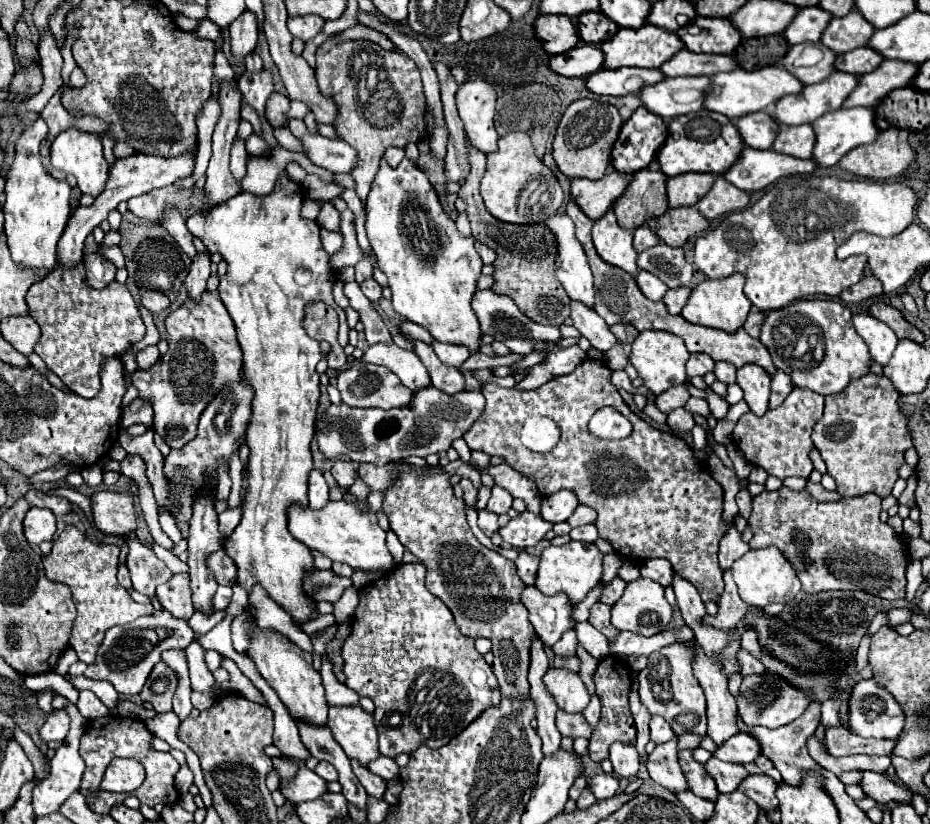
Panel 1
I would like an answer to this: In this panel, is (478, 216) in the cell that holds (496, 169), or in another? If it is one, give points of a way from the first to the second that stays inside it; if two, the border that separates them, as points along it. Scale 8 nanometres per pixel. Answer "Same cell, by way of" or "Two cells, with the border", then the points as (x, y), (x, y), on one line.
Two cells, with the border (486, 155), (486, 170), (480, 183), (480, 193), (487, 212), (490, 212), (491, 216), (501, 220), (501, 222), (520, 225), (544, 222)

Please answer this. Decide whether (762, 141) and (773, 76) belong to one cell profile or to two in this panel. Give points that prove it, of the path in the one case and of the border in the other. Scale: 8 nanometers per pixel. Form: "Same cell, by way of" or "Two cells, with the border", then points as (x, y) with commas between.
Two cells, with the border (734, 121), (738, 120), (739, 118), (742, 118), (743, 116), (746, 116), (747, 114), (752, 114), (753, 112), (769, 110)

